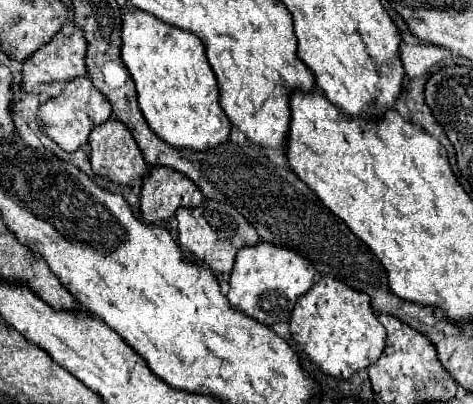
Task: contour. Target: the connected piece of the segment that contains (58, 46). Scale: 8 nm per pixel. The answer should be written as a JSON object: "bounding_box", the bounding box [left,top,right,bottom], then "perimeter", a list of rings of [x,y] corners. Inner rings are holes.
{"bounding_box":[21,20,85,98],"perimeter":[[[67,20],[67,24],[45,46],[41,46],[37,52],[23,60],[21,88],[23,92],[35,92],[45,98],[51,98],[61,92],[65,82],[85,74],[85,36],[81,34],[81,30],[77,30],[77,26],[73,26],[71,20]]]}

